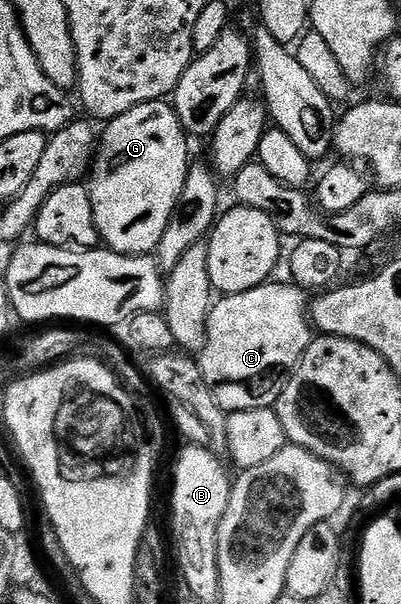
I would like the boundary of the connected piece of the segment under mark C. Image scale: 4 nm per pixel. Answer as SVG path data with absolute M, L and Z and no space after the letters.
M294 283L258 284L253 290L216 299L207 315L207 341L197 359L205 382L213 390L222 408L240 412L250 408L270 408L281 398L291 374L313 339L313 325L309 319L309 296Z

